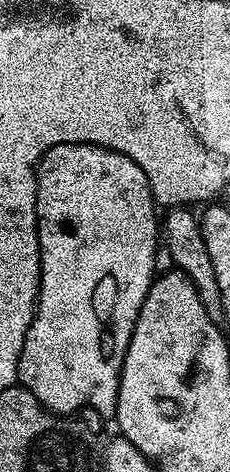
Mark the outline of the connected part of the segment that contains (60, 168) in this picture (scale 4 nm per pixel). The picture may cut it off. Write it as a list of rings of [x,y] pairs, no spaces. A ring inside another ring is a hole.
[[[58,144],[50,148],[36,163],[36,231],[40,237],[40,294],[36,297],[36,315],[32,318],[30,328],[26,332],[26,340],[22,348],[22,356],[18,360],[16,373],[19,385],[25,386],[53,414],[72,416],[83,406],[89,406],[100,414],[115,415],[120,373],[124,367],[124,357],[130,344],[130,336],[136,327],[142,304],[146,300],[146,292],[152,287],[155,275],[154,258],[158,247],[158,207],[156,199],[150,192],[150,184],[146,180],[146,172],[130,160],[130,156],[122,156],[113,150],[90,144]]]

